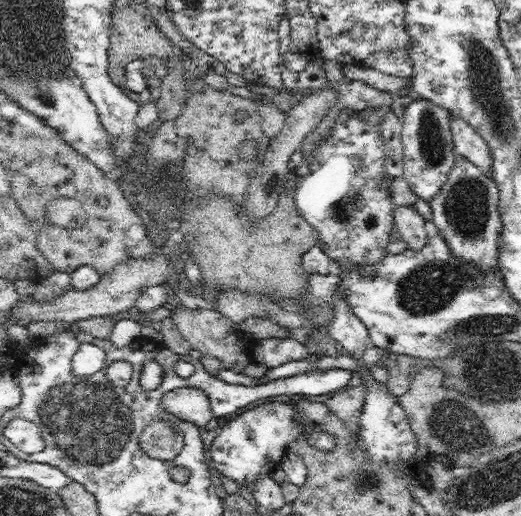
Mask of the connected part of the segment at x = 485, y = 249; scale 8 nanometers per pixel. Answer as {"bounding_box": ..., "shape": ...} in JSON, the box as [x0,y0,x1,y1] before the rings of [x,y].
{"bounding_box":[429,157,503,272],"shape":[[[464,157],[456,162],[442,185],[440,192],[429,201],[432,208],[432,222],[448,243],[454,256],[473,262],[484,272],[499,272],[498,238],[503,230],[500,219],[499,190],[493,177],[472,165]]]}

